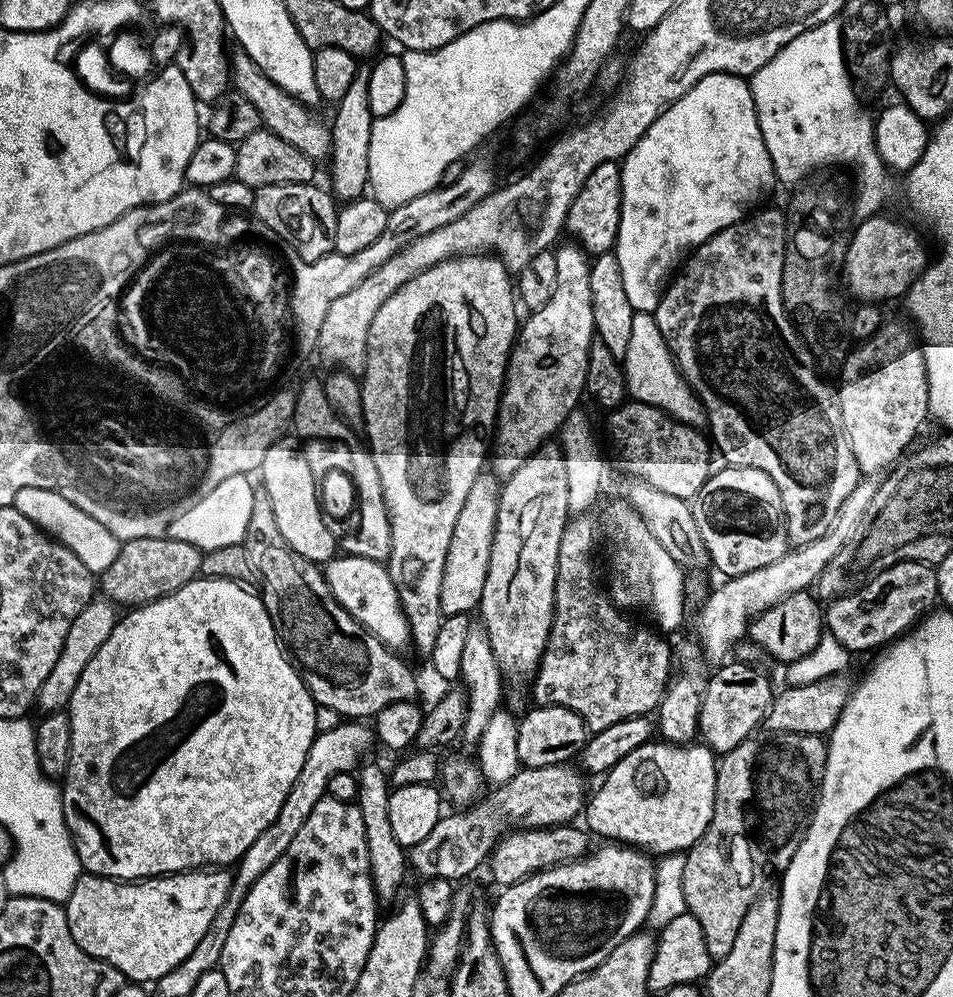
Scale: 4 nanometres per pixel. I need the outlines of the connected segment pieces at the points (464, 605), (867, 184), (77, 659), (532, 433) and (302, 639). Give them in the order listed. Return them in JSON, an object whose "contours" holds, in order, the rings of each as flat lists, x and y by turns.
{"contours":[[[481,474,474,478,474,486,470,486,470,494,458,513,458,522,454,522,454,535,450,537,450,550,446,550,442,571,441,610,444,616,472,614,480,607,482,589,486,587,486,570,490,570,490,546,494,542,501,487,495,475]],[[839,19,798,34,752,75,750,83,758,126,781,185,799,185,827,164,849,164,856,168,855,215,867,218,883,209,880,207,892,196,894,176,876,149,873,117,868,117,856,97,857,85,844,62,844,34]],[[93,598,86,606,82,606,82,614,74,618,70,631,66,634,66,642,62,642,62,654,58,654,58,662,50,669,46,682,42,682,42,690,38,690,35,707,41,708,41,713,58,712,67,709,72,700,74,686,78,686,78,678,82,678,82,670,98,654,102,642,110,638,118,619,117,605,107,598]],[[575,242,561,243,555,249,556,257,558,258,558,282,554,286,554,295,550,297,550,302,546,302,546,306,542,306,536,312,528,312,526,318,528,321,521,323,518,328,518,346,513,347,510,363,506,369,504,378,504,391,500,393,500,406,496,413,496,426,494,429,494,440,496,436,496,452,500,457,496,460,495,475,500,478,507,478,514,469,519,466,520,461,525,460,532,452,542,444,549,443,559,433,564,419,566,419,571,412,577,411,578,404,576,399,579,396,585,395,584,379,586,378,586,362,588,361,588,351,594,339,596,327,594,326,594,310,592,309,592,295,590,294,590,270,592,269,590,257,579,244]],[[262,490,257,491,254,507,250,509,243,546,246,554,250,554,250,562,258,580,260,576,260,584,264,587,264,609,270,614,276,636,292,663,296,665,317,705,338,710,342,718,372,718,388,704,417,699,415,674,396,657,399,655,393,649,387,648,378,637,367,632,336,601,330,586,324,580,323,571,302,558,302,554,298,554,288,545,286,538,282,538,282,530,278,530,278,521,274,519,274,506,270,506,270,498]]]}

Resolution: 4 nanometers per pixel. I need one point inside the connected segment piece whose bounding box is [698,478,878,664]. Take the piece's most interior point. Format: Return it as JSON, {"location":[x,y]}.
{"location":[724,619]}

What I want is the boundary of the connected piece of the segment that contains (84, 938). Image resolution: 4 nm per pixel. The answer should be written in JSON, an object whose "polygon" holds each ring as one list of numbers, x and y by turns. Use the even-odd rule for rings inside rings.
{"polygon":[[189,870,135,882,81,875,66,901,70,934,86,954,110,962,129,981,160,980,202,942,210,922,228,901,232,876,224,872]]}

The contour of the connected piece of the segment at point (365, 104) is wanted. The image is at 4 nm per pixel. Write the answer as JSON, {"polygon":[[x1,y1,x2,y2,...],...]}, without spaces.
{"polygon":[[357,67,354,82,341,100,334,106,336,112,330,119,332,133,332,185,330,191,337,201,358,200,368,188,368,167,370,166,370,134,373,115,370,110,370,67]]}

